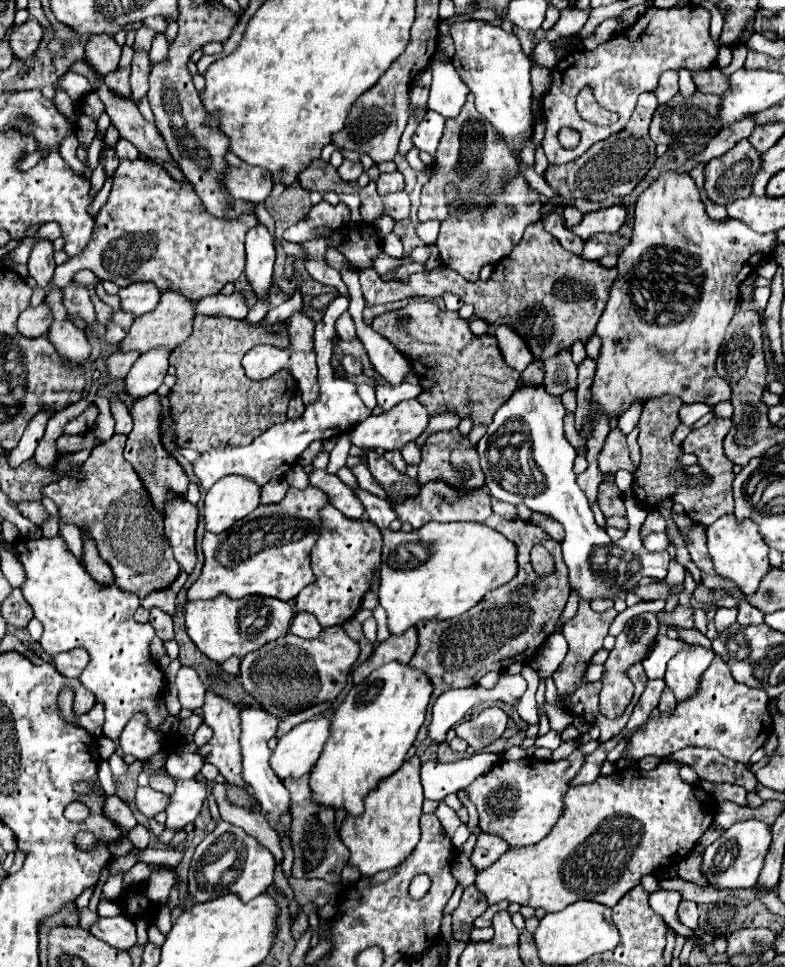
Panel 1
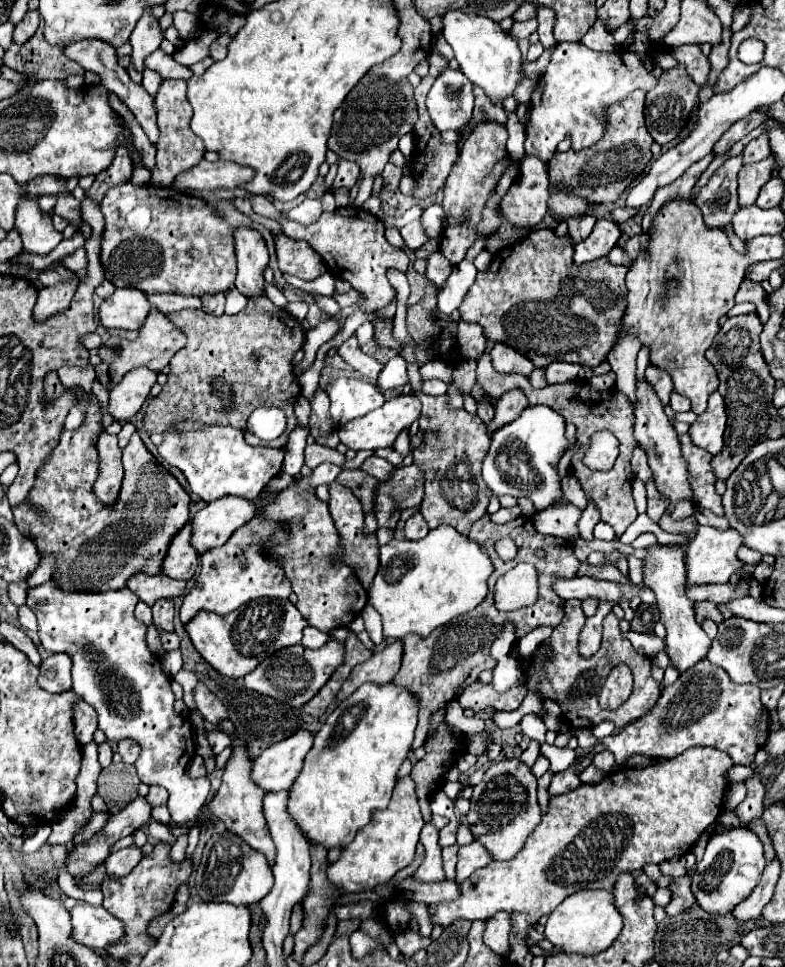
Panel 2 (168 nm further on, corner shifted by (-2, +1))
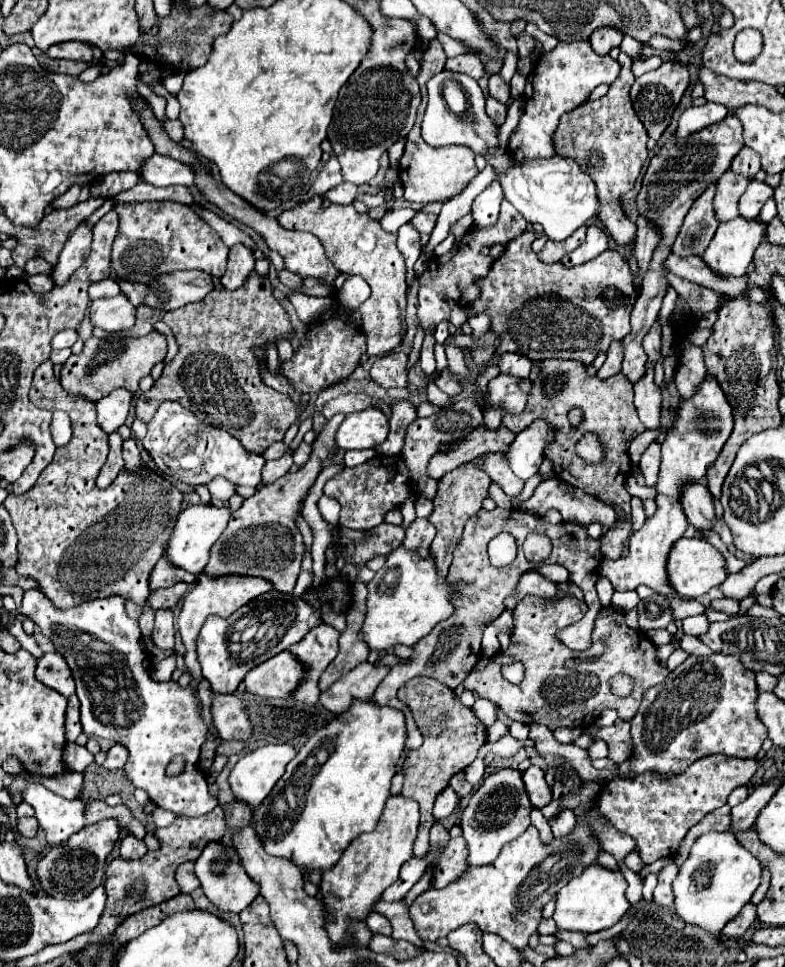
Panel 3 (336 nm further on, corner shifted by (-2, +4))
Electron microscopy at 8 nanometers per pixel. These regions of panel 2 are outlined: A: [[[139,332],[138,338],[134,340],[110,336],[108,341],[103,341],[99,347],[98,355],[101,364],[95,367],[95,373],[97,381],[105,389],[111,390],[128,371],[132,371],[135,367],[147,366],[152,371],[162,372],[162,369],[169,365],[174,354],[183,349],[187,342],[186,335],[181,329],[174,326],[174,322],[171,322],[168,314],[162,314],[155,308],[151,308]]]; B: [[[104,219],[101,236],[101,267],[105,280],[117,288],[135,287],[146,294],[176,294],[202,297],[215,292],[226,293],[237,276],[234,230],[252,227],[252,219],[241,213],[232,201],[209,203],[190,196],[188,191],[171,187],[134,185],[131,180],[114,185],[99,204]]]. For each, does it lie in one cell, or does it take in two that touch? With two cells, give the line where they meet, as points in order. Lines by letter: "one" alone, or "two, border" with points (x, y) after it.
A: one
B: one

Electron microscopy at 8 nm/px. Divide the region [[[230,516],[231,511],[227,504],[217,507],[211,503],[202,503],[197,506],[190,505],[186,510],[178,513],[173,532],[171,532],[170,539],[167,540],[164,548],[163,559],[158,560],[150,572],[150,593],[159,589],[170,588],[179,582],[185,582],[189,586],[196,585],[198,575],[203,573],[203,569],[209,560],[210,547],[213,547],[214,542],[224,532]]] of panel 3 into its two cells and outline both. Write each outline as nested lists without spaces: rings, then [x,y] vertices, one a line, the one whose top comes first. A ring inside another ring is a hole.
[[[211,503],[188,506],[186,510],[178,513],[173,532],[171,532],[170,539],[167,540],[164,548],[163,559],[175,568],[181,568],[189,574],[200,575],[209,560],[210,547],[213,547],[214,542],[224,532],[230,516],[231,511],[227,504],[222,504],[221,507]]]
[[[158,560],[157,564],[152,568],[149,577],[150,593],[155,590],[170,588],[179,582],[185,582],[189,586],[196,585],[198,575],[189,574],[181,568],[175,568],[172,564],[167,563],[167,560]]]

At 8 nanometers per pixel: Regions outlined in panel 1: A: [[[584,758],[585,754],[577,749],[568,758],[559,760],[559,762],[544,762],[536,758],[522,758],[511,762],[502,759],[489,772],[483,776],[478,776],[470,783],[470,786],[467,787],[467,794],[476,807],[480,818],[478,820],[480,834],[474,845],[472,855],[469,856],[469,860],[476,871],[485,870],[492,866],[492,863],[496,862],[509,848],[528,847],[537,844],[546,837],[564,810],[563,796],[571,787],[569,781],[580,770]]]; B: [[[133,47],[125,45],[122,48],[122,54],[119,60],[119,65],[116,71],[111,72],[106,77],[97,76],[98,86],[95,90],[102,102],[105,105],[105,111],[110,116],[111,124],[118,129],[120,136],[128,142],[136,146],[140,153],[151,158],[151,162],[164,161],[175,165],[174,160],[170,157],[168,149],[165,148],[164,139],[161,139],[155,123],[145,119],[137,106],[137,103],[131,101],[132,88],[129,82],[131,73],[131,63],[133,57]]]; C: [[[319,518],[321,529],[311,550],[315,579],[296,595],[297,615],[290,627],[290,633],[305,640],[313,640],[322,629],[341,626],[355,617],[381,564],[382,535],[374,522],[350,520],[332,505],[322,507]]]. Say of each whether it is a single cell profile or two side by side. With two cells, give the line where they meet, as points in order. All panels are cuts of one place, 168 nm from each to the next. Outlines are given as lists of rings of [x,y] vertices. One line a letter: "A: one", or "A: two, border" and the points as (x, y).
A: two, border (480, 833), (496, 834), (509, 847)
B: two, border (104, 77), (103, 83), (110, 90), (118, 97), (126, 98), (130, 101)
C: two, border (297, 613), (303, 611), (311, 613), (323, 628)

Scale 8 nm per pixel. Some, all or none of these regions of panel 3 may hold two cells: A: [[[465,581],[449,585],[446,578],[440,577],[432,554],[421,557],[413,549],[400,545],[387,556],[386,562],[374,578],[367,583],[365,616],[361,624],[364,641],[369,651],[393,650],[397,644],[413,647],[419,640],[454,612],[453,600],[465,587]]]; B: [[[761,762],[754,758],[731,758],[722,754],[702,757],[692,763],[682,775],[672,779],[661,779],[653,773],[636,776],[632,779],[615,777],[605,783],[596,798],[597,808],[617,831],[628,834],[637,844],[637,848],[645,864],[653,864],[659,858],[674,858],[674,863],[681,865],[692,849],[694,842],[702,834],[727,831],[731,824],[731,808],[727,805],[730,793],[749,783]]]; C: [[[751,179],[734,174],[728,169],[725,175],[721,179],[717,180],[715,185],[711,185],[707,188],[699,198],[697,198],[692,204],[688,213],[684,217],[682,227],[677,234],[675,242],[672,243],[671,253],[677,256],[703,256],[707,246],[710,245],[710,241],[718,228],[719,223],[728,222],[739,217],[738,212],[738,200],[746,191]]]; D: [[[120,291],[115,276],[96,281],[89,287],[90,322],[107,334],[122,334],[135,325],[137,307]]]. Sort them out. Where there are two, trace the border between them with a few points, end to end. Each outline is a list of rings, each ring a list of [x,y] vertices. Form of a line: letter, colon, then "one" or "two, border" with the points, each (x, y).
A: one
B: two, border (726, 805), (709, 811), (681, 840), (674, 854), (675, 856)
C: two, border (715, 185), (712, 210), (714, 217), (719, 222)
D: two, border (121, 293), (106, 297), (91, 300)

